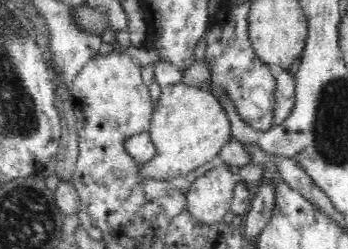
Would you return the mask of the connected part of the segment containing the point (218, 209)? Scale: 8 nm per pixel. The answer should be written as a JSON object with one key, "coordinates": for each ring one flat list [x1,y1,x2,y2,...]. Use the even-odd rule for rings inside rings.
{"coordinates":[[227,164,209,169,190,183,185,194,185,209,196,221,204,224,224,222,230,212,237,178]]}

